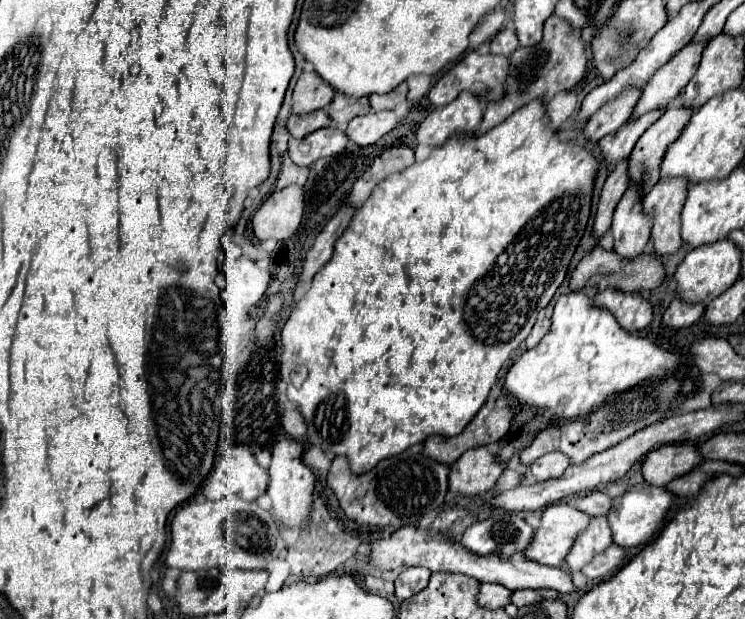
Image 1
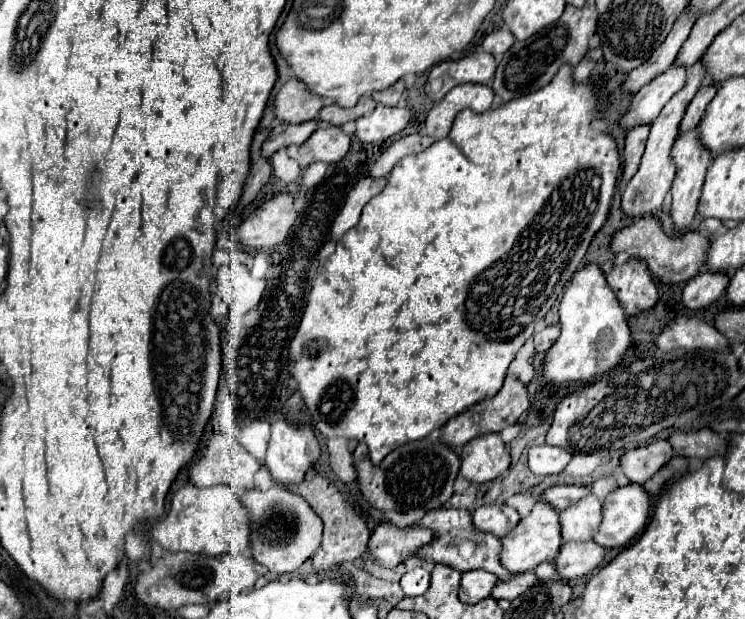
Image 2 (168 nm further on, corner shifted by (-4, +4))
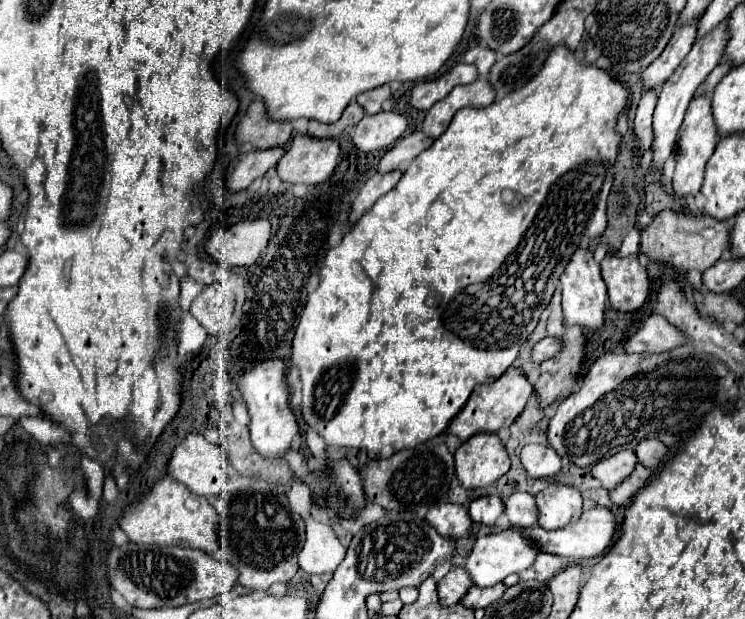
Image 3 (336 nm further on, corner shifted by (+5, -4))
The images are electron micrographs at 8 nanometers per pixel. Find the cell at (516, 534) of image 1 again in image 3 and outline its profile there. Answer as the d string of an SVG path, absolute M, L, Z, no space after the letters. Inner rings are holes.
M496 494L482 496L478 500L472 500L468 510L470 510L472 522L484 524L484 526L492 526L504 514L504 502Z

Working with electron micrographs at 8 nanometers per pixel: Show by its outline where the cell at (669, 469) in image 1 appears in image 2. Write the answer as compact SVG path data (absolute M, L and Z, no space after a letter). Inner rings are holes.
M655 440L647 446L627 450L619 464L623 468L623 474L629 478L631 484L645 484L663 464L667 464L673 458L673 450L667 440Z

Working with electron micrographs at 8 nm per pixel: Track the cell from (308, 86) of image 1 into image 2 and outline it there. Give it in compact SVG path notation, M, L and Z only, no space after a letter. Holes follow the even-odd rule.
M289 78L273 100L275 118L287 124L301 124L313 120L319 116L321 108L323 108L323 98L309 94L305 90L305 84L299 82L297 78Z

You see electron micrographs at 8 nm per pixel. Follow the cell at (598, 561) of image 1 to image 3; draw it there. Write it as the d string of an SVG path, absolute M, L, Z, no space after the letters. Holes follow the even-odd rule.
M540 552L536 558L536 564L528 570L524 570L524 574L520 574L522 580L538 580L538 582L550 582L558 572L562 572L568 566L568 560L556 554L546 554Z

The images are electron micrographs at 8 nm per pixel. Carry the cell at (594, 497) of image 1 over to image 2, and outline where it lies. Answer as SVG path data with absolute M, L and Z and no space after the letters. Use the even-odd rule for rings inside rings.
M551 486L551 488L541 492L541 500L549 502L551 508L557 508L557 512L561 512L561 508L569 506L571 502L575 504L579 496L583 498L585 492L589 494L589 488L583 488L583 486Z

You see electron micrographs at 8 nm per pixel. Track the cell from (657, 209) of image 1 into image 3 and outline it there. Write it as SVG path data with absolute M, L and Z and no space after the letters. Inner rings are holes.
M694 98L690 102L690 108L686 112L686 118L680 126L680 136L678 136L678 150L676 150L676 170L672 178L672 190L678 198L688 198L696 196L702 186L704 178L704 166L708 158L712 156L716 146L716 128L712 128L712 112L710 112L710 100L708 98Z

